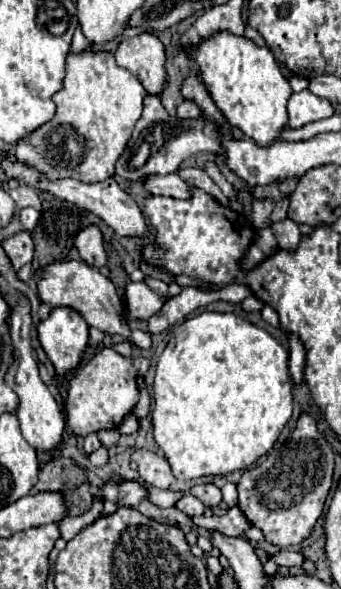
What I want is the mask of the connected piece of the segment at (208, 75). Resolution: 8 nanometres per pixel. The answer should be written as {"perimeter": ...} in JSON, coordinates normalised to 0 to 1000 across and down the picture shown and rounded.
{"perimeter":[[[645,51],[610,65],[592,65],[557,88],[557,98],[575,105],[581,129],[616,156],[628,177],[686,217],[710,221],[762,248],[792,248],[809,241],[821,221],[845,211],[839,173],[856,153],[792,81],[757,78],[721,61]]]}

